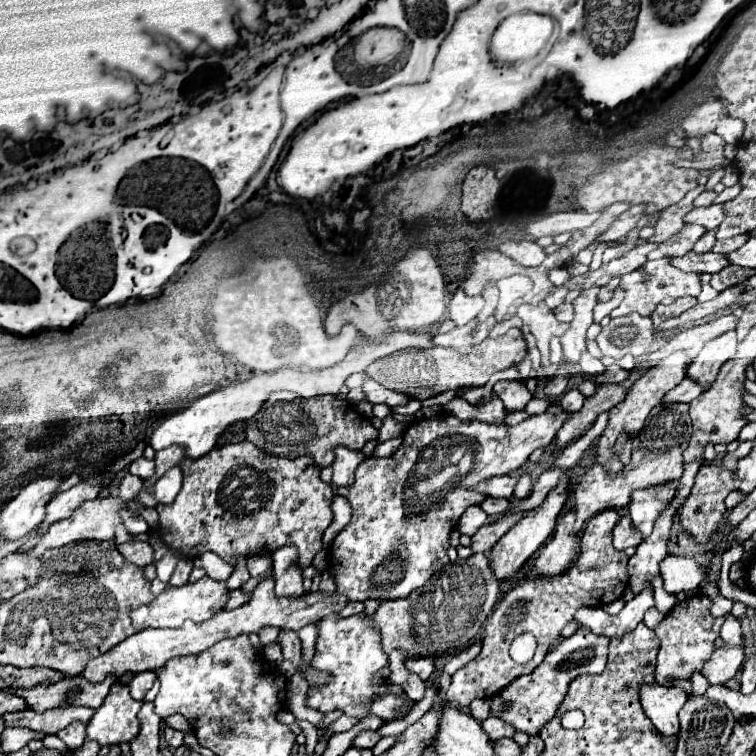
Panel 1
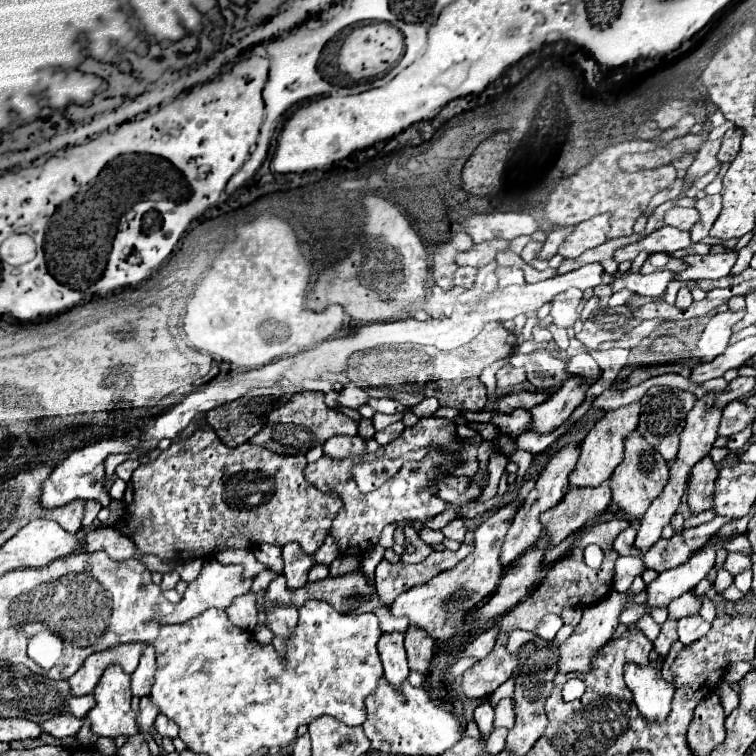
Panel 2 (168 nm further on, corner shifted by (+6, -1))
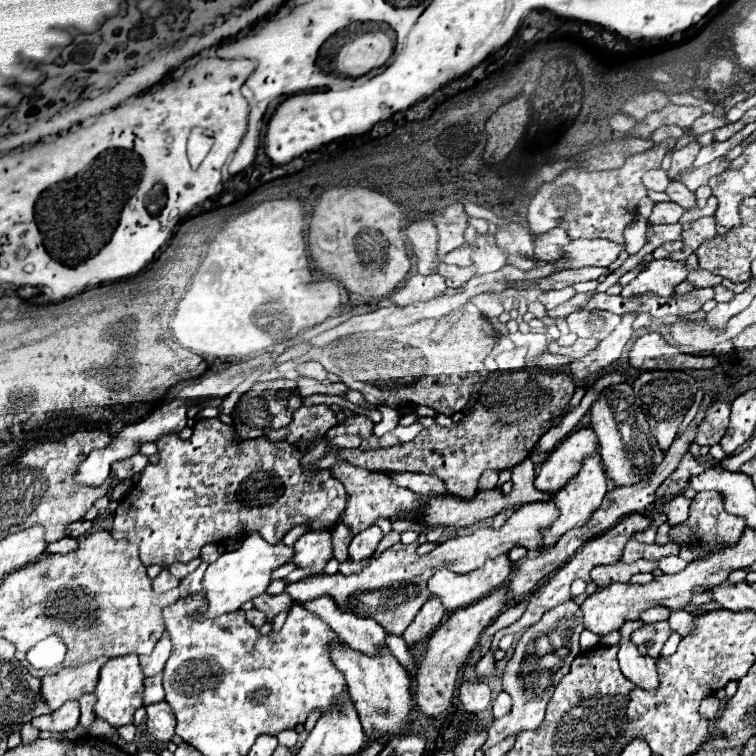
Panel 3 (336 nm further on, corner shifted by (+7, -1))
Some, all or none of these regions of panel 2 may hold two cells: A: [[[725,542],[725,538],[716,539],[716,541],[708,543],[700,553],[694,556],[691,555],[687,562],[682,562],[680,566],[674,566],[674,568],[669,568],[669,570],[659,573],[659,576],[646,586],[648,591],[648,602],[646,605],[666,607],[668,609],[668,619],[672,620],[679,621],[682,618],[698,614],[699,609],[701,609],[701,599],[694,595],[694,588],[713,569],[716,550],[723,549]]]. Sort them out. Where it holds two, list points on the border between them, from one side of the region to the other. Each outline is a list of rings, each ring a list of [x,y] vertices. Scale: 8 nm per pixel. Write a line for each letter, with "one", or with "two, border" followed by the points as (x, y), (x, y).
A: two, border (692, 592), (690, 590), (688, 592), (685, 591), (665, 606)

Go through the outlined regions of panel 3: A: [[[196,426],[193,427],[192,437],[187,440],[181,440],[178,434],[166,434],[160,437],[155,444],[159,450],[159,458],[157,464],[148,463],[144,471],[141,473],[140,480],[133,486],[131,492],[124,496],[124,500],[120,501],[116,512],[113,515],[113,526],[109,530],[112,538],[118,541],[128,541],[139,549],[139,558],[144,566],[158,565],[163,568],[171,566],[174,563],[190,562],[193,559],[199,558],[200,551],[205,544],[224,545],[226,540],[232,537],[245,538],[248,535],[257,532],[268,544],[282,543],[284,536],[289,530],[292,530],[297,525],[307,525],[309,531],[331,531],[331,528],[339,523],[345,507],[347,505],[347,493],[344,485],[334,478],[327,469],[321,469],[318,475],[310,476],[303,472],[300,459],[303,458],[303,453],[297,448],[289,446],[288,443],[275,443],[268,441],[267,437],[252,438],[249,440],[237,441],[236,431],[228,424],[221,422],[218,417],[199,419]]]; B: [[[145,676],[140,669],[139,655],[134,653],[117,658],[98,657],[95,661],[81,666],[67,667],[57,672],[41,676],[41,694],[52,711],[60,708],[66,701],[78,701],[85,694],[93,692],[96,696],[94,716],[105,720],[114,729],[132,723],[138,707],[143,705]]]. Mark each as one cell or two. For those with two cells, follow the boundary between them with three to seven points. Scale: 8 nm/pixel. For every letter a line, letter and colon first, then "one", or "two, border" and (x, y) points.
A: one
B: two, border (109, 658), (99, 669), (93, 692)

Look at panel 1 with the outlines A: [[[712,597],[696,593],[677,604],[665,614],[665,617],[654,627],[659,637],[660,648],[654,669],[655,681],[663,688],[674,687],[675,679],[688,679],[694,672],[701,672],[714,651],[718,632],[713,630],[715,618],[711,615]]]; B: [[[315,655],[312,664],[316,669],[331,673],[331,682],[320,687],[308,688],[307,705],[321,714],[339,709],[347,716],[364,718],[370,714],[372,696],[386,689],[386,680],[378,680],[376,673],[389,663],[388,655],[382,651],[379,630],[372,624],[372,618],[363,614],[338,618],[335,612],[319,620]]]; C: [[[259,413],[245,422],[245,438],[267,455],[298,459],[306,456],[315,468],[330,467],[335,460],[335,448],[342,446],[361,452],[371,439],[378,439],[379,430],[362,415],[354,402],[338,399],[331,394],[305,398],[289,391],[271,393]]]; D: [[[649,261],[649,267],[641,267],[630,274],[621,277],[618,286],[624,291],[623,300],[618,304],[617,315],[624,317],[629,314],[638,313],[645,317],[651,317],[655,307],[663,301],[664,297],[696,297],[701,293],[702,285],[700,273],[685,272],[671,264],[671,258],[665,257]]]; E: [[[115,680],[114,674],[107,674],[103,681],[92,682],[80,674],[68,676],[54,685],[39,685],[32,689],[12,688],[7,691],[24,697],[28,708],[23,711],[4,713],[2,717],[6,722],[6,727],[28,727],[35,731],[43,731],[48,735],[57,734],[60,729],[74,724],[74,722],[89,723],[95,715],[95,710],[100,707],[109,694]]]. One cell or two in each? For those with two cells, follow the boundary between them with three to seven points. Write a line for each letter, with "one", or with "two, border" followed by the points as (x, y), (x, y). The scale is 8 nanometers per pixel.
A: one
B: one
C: one
D: one
E: two, border (28, 708), (42, 711), (59, 705), (82, 704), (89, 705), (95, 709)

